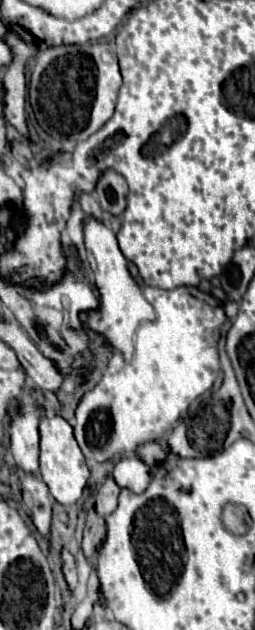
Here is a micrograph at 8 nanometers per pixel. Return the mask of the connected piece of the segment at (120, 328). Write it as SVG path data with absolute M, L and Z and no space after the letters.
M93 217L87 219L83 231L85 231L87 263L95 275L95 287L99 291L99 307L97 311L85 311L85 315L81 315L81 323L85 323L85 327L89 327L89 331L93 331L95 335L101 335L115 351L123 355L125 361L129 361L133 357L133 337L137 327L141 323L153 321L155 311L151 303L143 297L135 279L131 277L127 269L127 259L117 245L115 233Z

